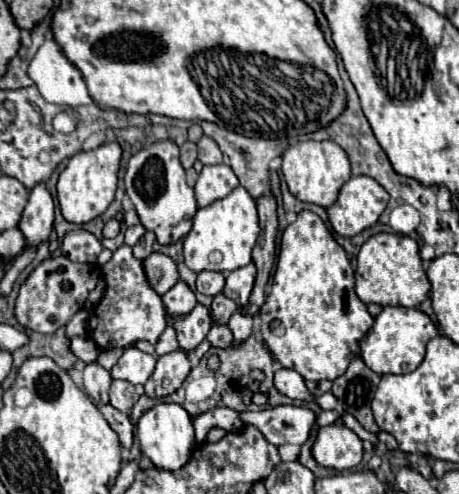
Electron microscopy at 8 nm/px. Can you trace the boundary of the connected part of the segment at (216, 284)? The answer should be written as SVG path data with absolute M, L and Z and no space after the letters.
M200 271L196 279L196 289L202 295L218 295L224 287L224 275L218 271Z

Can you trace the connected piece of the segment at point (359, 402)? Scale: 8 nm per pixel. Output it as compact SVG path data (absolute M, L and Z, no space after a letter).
M358 357L350 363L346 373L338 377L332 385L332 393L340 401L342 409L354 415L360 421L360 425L374 435L380 433L380 427L374 423L370 403L374 399L374 391L378 383L380 383L380 375L368 369L364 361Z

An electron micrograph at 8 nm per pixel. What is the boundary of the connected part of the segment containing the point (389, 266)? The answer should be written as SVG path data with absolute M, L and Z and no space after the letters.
M378 233L362 245L358 253L356 269L356 295L368 305L394 305L394 307L418 307L430 291L430 283L422 269L418 255L418 243L412 237L396 233Z

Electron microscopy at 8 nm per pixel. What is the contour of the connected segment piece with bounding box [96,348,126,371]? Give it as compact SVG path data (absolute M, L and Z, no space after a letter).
M108 349L102 351L98 358L96 359L96 362L104 367L106 370L110 371L112 367L117 363L118 359L122 356L126 349Z

